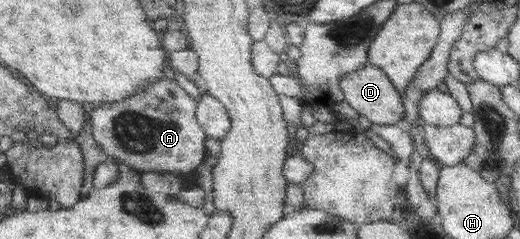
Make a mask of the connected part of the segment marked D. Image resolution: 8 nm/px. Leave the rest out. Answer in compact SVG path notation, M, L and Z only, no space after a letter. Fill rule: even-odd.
M366 64L357 71L346 73L340 78L339 86L343 91L343 99L346 99L352 109L356 109L372 124L399 125L405 117L405 107L401 95L396 91L388 76L374 65Z

